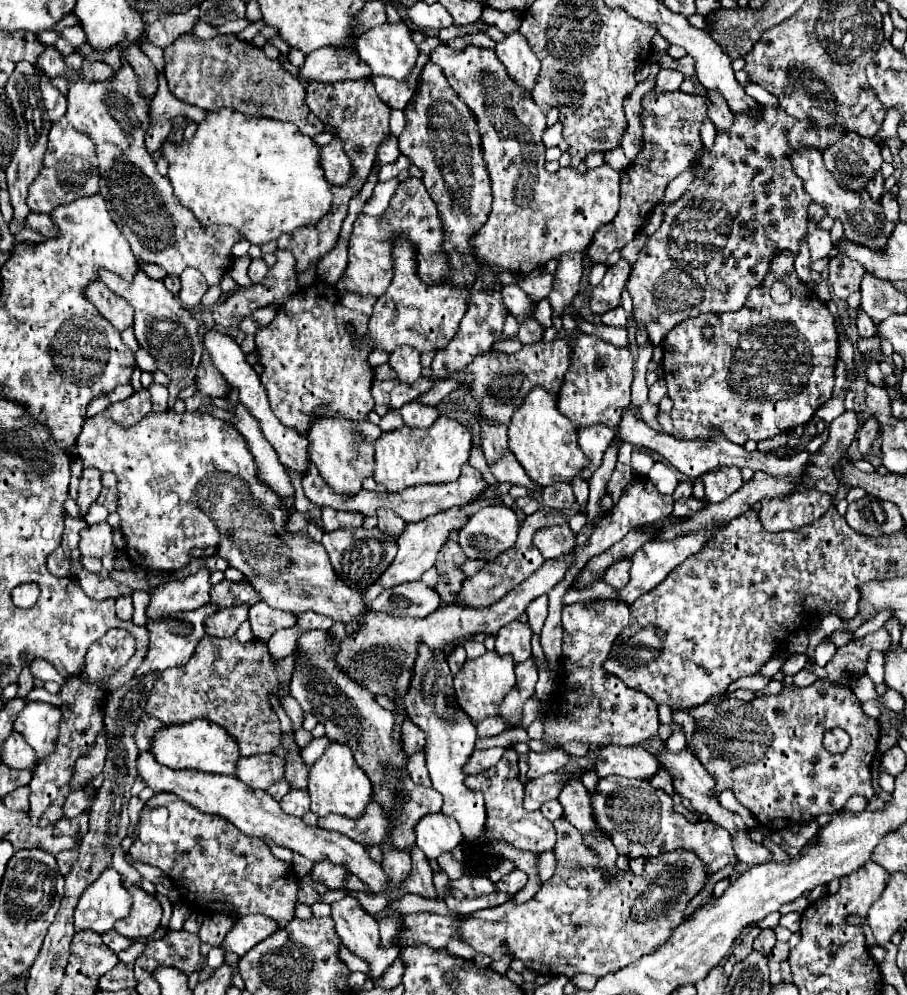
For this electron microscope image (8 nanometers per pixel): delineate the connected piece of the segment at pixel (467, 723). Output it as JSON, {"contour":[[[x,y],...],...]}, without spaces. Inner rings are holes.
{"contour":[[[425,644],[419,648],[419,656],[415,660],[413,668],[413,684],[409,684],[409,692],[405,694],[405,710],[407,716],[415,726],[419,726],[427,734],[427,768],[431,774],[433,788],[443,794],[443,808],[441,812],[447,816],[453,816],[465,840],[477,842],[485,834],[485,806],[481,792],[471,792],[465,788],[463,780],[463,766],[469,760],[477,732],[469,716],[455,704],[455,692],[453,692],[453,676],[449,672],[449,666],[445,662],[445,654],[441,652],[429,652]]]}

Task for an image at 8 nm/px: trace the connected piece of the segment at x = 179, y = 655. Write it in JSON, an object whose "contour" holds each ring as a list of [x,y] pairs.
{"contour":[[[211,604],[193,610],[193,612],[181,612],[177,616],[167,616],[163,620],[147,620],[145,628],[149,628],[149,652],[145,656],[145,660],[141,662],[141,668],[137,668],[135,676],[145,676],[149,672],[155,670],[167,670],[173,666],[183,666],[187,664],[187,660],[193,656],[197,642],[205,636],[205,628],[203,628],[203,620],[213,614],[215,608],[211,608]]]}

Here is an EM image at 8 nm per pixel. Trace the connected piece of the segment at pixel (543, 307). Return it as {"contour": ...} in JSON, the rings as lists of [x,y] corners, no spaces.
{"contour":[[[545,298],[545,300],[541,300],[541,302],[537,304],[537,310],[535,310],[533,318],[535,318],[539,324],[543,324],[545,328],[549,328],[549,326],[551,326],[551,316],[553,316],[551,304],[549,304],[549,298]]]}

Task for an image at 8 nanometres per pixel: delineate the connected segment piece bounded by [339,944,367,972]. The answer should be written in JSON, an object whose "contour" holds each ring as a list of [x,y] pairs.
{"contour":[[[339,944],[339,958],[349,968],[349,972],[367,972],[367,964],[361,958],[357,958],[353,952],[349,952],[343,944]]]}

